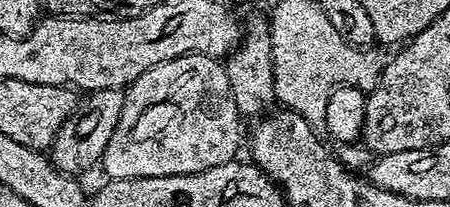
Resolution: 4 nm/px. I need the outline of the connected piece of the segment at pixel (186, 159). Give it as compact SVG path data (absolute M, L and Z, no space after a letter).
M183 55L182 57L174 57L173 59L168 59L165 63L154 65L154 69L142 73L142 77L138 77L127 88L124 96L124 104L122 105L122 117L118 117L118 125L114 129L114 133L110 137L110 141L104 150L102 168L104 167L105 176L107 176L108 179L166 177L167 175L189 175L190 173L205 171L214 165L222 165L237 158L236 146L240 143L240 122L242 122L242 116L236 110L234 97L231 95L230 82L227 81L225 64L221 62L221 60L211 59L205 55Z

